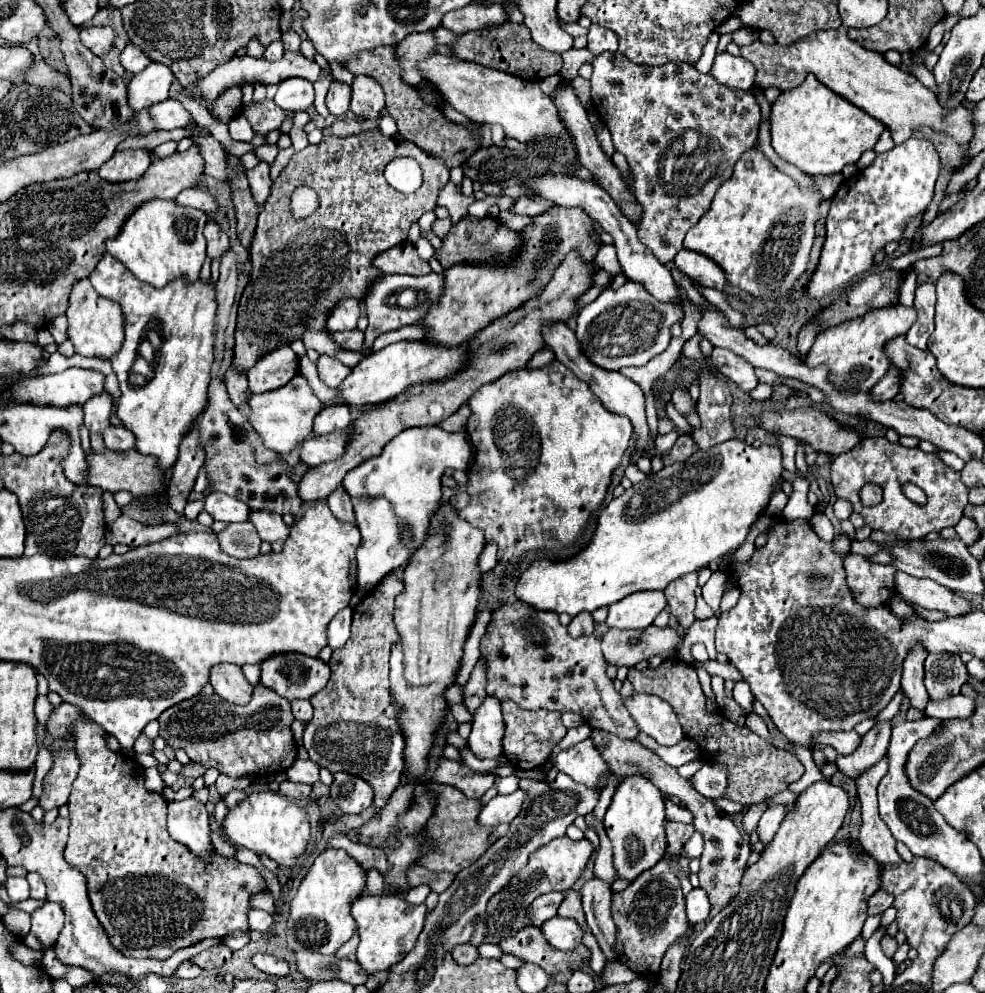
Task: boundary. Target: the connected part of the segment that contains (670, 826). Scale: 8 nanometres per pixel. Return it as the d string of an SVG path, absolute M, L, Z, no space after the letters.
M667 821L665 832L668 843L666 855L650 870L640 874L626 890L612 892L612 918L616 922L616 958L626 964L632 972L644 976L656 976L660 962L668 946L686 934L688 918L684 910L684 894L678 878L668 868L668 858L679 853L683 843L694 833L692 824Z

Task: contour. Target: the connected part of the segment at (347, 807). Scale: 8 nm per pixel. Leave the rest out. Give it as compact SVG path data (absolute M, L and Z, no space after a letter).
M338 772L334 774L334 782L330 786L330 796L338 804L338 808L346 814L358 814L372 804L372 788L368 782L352 774Z

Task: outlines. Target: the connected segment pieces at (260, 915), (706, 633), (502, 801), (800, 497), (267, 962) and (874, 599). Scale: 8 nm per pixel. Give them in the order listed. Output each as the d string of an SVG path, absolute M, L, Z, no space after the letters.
M250 910L248 912L248 926L250 926L250 932L254 932L254 930L264 932L264 930L270 930L272 918L264 910Z
M712 616L712 618L706 618L706 620L694 620L694 624L686 630L686 636L684 636L684 642L682 644L696 644L696 642L702 642L706 648L708 648L709 658L714 660L716 657L716 649L714 642L714 628L718 624L718 618Z
M516 790L514 794L508 796L496 796L492 798L480 812L478 824L486 828L494 828L498 824L508 824L514 816L520 812L520 804L524 802L524 792Z
M784 470L782 479L790 481L793 485L793 492L781 512L781 518L787 521L796 519L809 520L813 515L809 515L809 482L805 478L796 477L794 473Z
M254 954L252 956L252 964L270 974L270 976L288 976L290 974L290 966L286 960L278 960L276 956L270 956L270 954Z
M848 554L844 558L846 582L852 590L852 598L864 608L876 608L890 602L896 594L894 590L894 574L892 566L874 564L864 556Z

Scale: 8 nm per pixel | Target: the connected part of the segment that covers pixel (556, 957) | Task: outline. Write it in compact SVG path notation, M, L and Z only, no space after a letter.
M528 926L520 930L520 934L504 938L504 942L500 942L500 948L502 952L514 954L524 962L538 964L550 976L554 976L556 972L576 970L590 960L590 950L584 944L580 944L574 952L552 950L552 946L544 942L544 934L540 934L540 928L536 926Z

